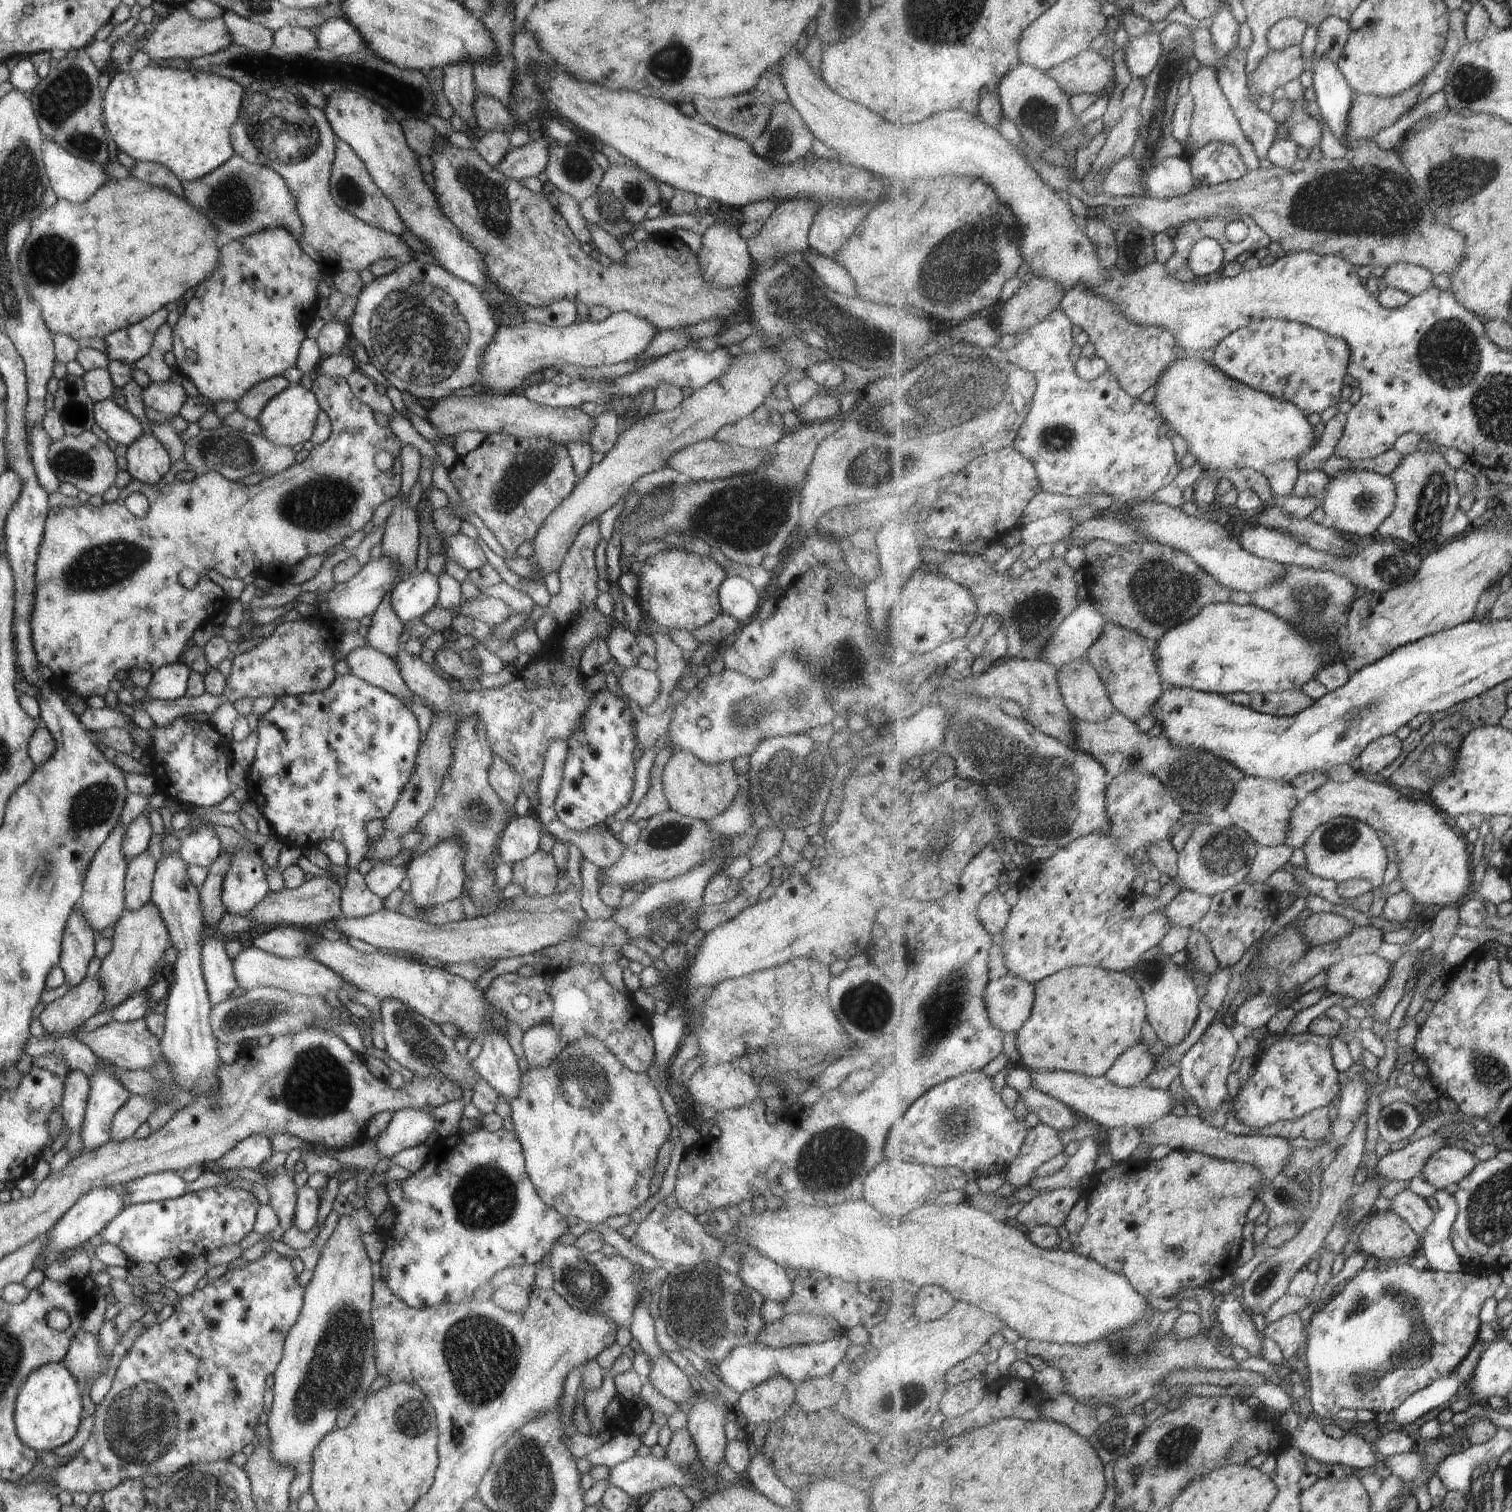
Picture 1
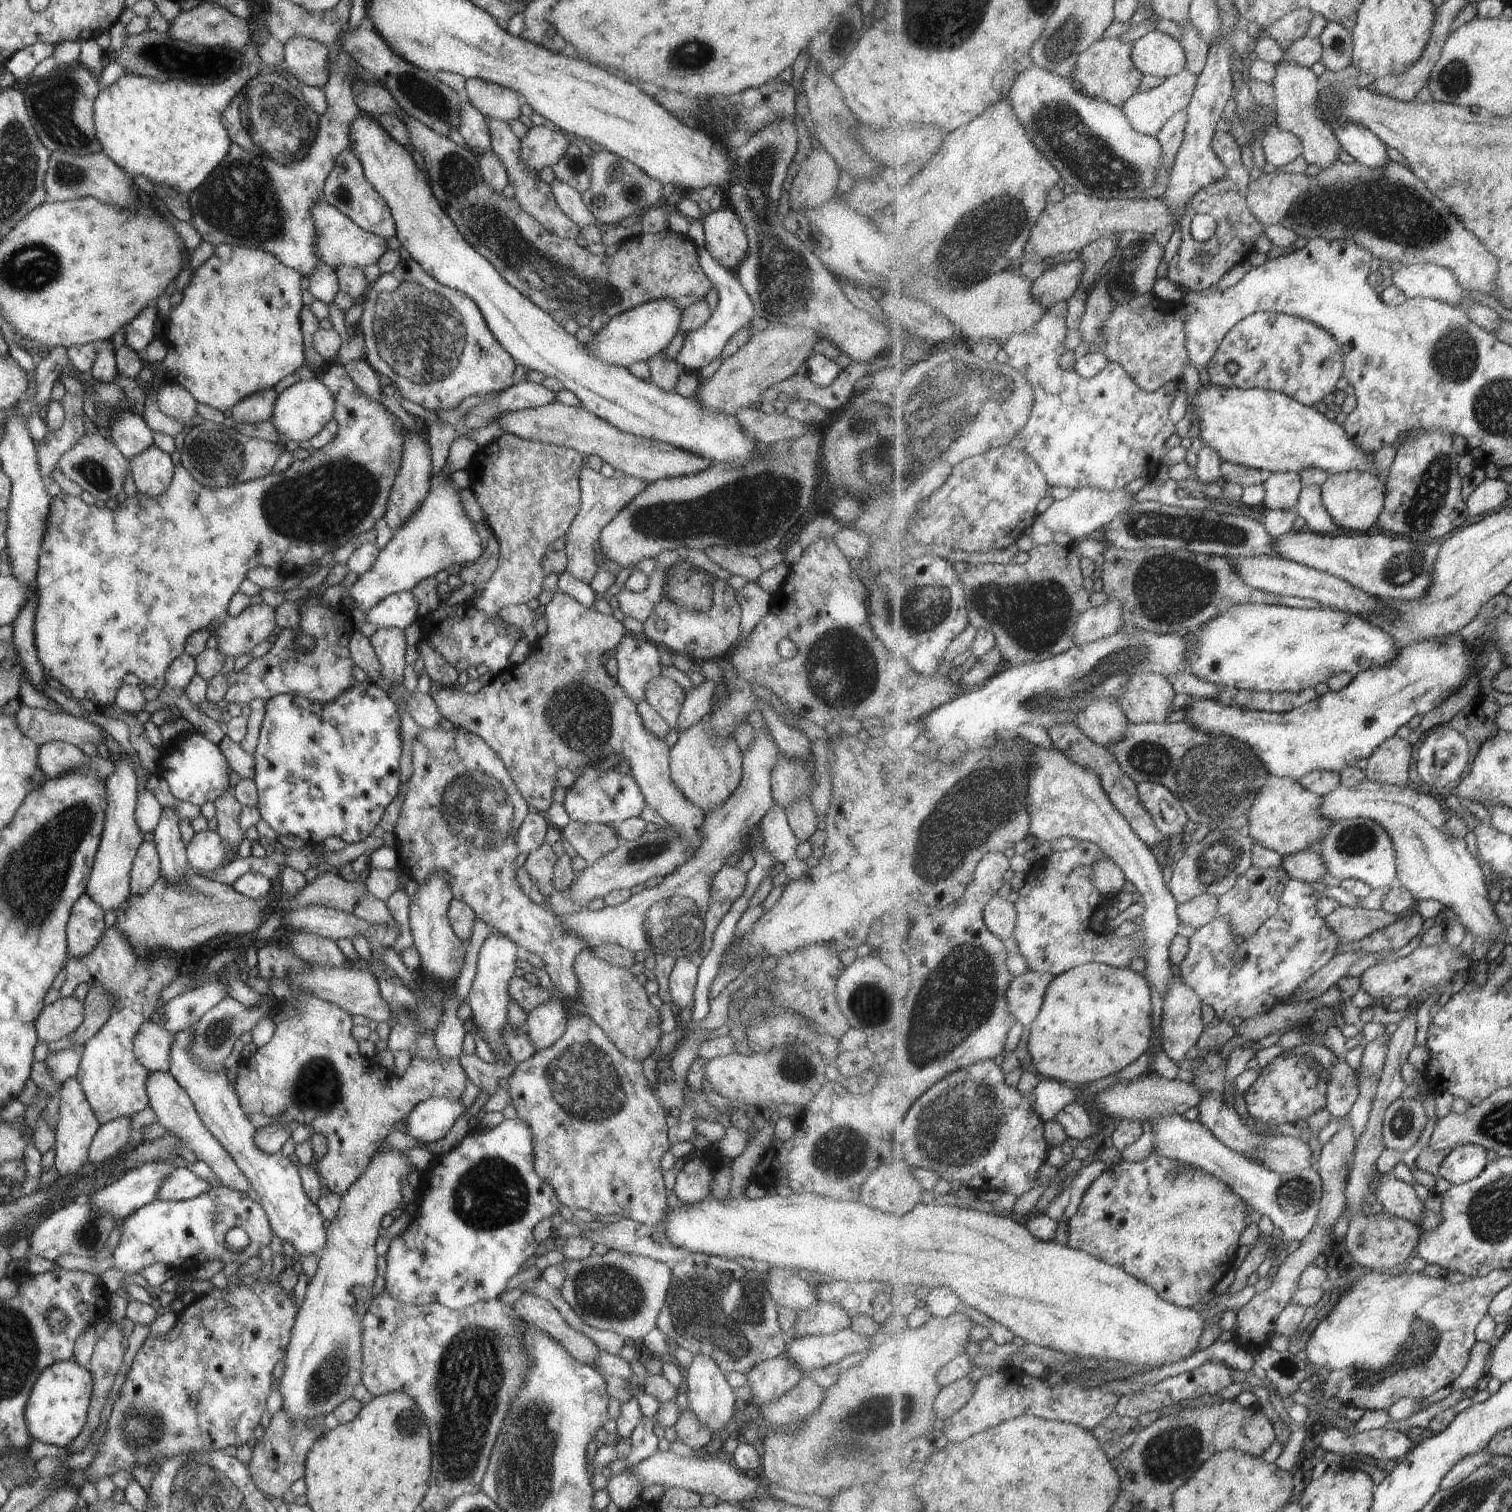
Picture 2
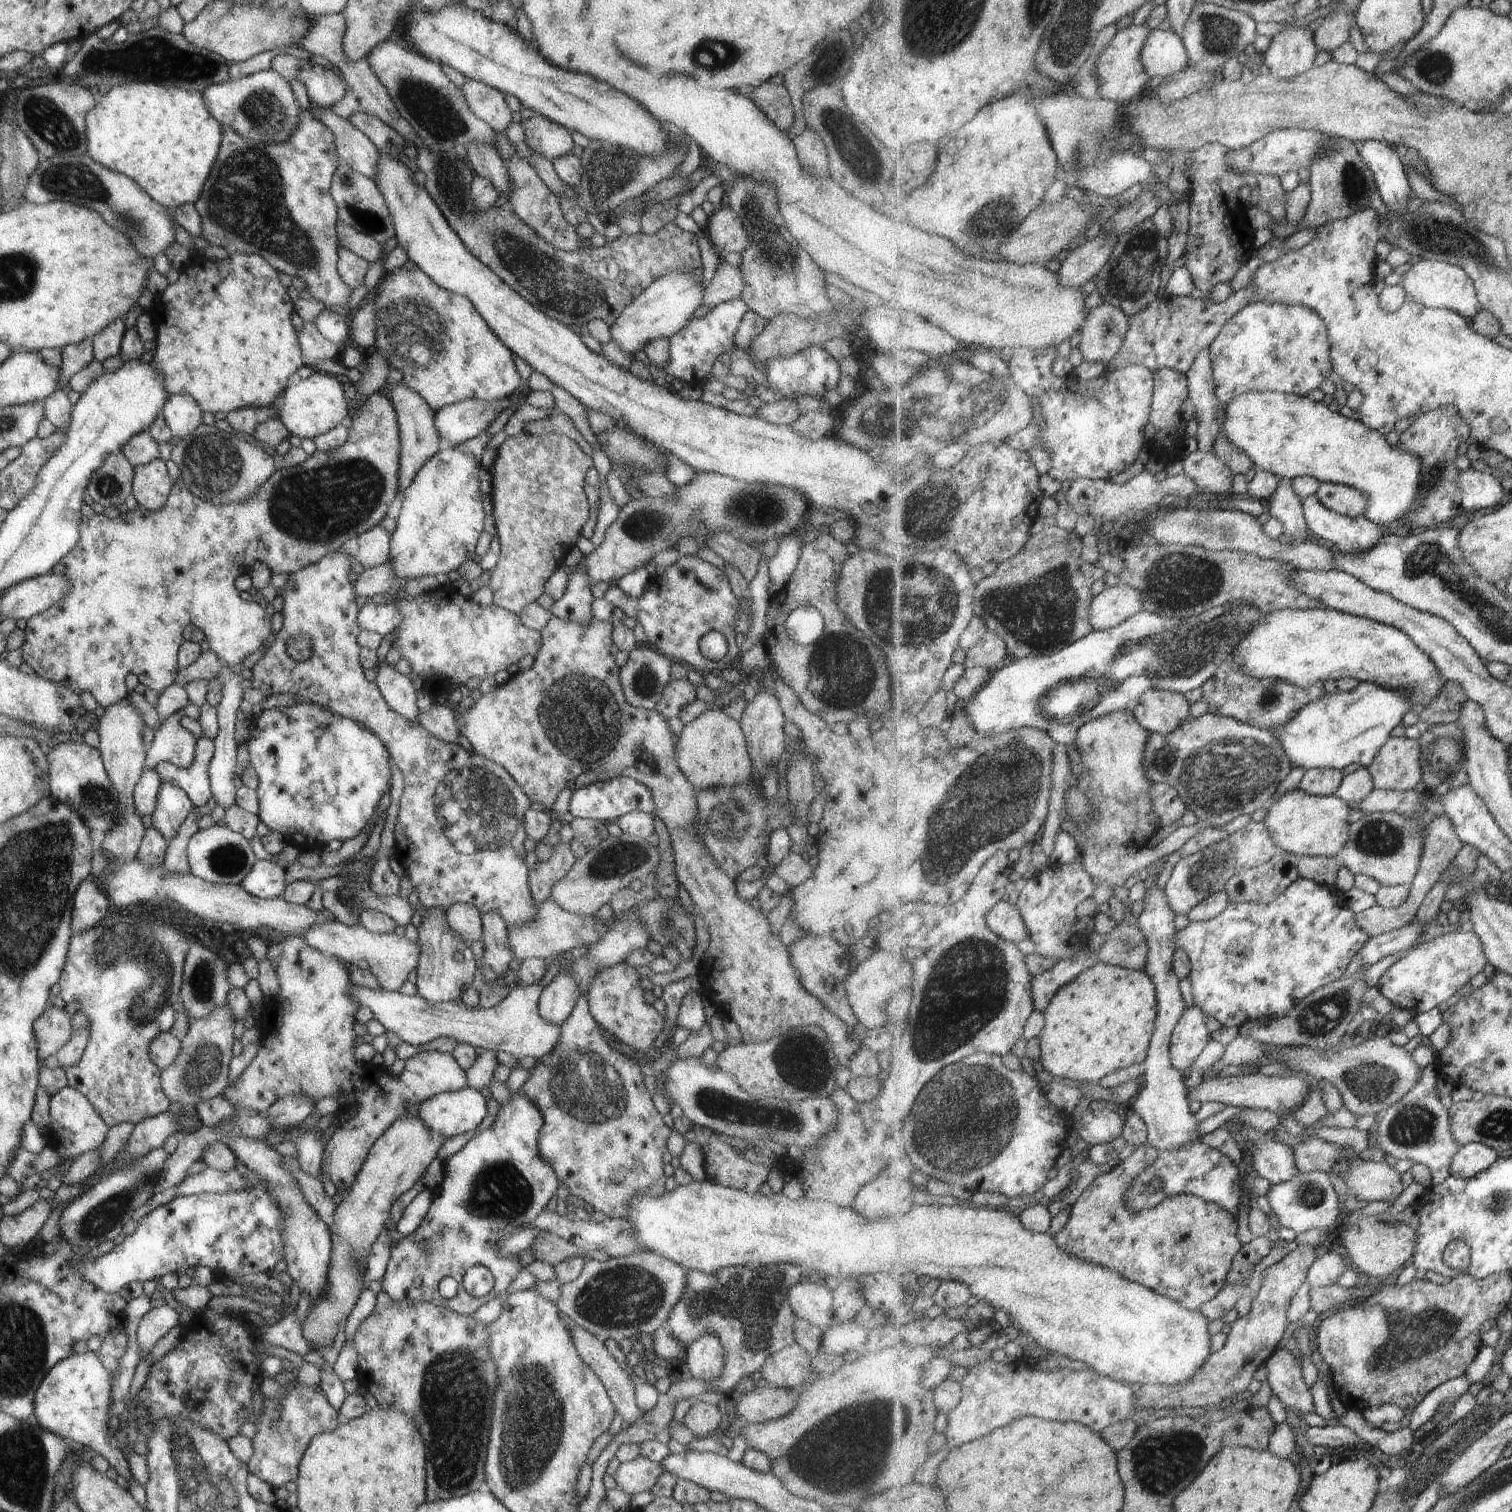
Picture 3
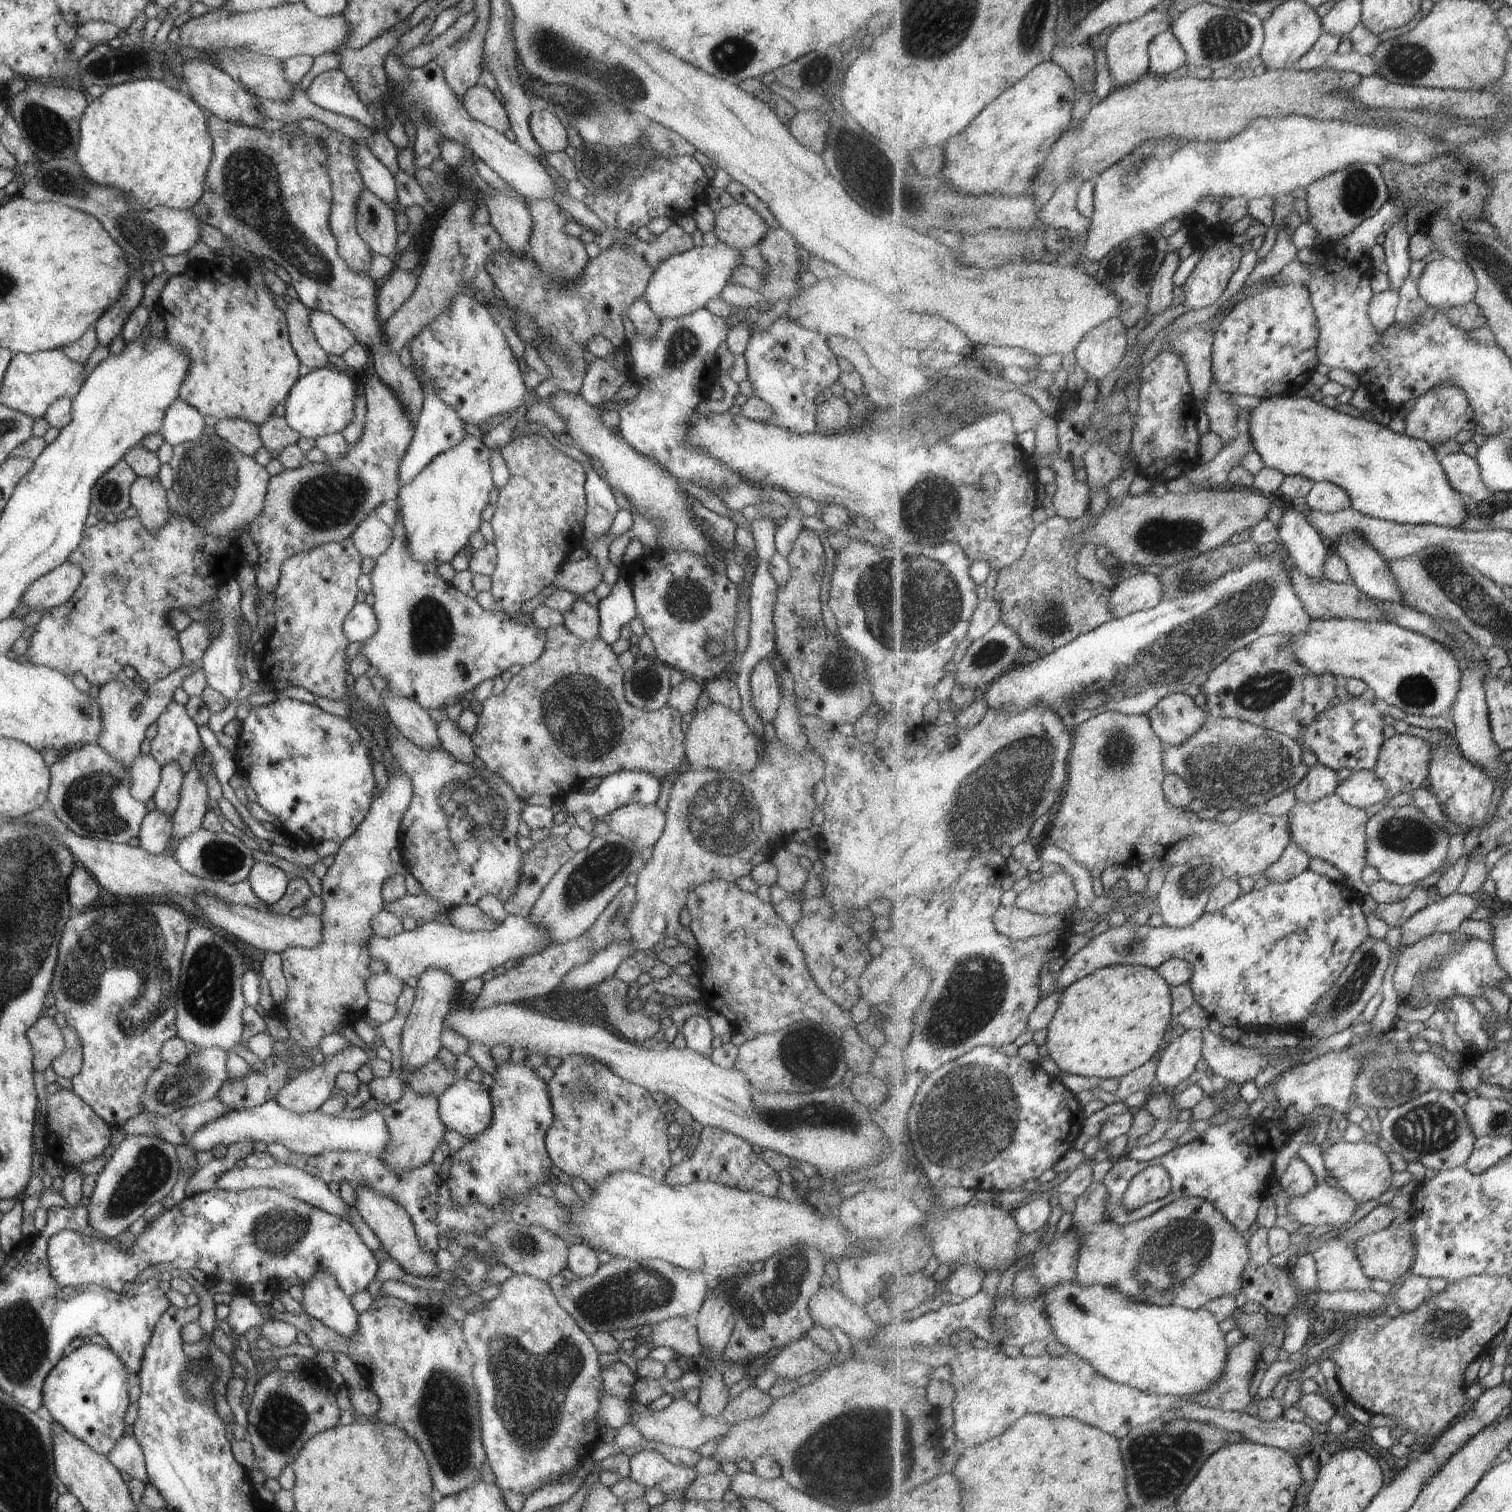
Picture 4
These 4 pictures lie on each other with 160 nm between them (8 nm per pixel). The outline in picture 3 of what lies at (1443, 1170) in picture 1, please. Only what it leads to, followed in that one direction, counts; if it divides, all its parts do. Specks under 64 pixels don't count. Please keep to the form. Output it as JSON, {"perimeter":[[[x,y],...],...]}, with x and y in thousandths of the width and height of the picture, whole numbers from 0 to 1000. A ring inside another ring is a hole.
{"perimeter":[[[972,756],[962,763],[959,778],[964,780],[972,780],[986,772],[991,766],[991,763],[985,758],[979,756]]]}

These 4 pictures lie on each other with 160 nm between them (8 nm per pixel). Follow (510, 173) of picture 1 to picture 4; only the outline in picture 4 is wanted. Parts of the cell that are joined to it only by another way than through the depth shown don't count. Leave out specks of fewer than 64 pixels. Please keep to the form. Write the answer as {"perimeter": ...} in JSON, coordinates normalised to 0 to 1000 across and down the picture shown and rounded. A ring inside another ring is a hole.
{"perimeter":[[[354,69],[349,83],[354,95],[360,101],[372,100],[375,97],[374,85],[363,71]]]}

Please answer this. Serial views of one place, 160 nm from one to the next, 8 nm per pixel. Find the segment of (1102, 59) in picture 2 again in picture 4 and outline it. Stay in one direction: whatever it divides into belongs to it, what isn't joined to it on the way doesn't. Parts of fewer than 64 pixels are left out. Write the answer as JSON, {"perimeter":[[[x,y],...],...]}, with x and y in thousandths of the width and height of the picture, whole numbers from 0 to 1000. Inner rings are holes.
{"perimeter":[[[760,7],[752,13],[740,17],[731,26],[731,41],[737,58],[748,57],[761,47],[760,31],[761,27],[769,21],[775,19],[773,8]]]}

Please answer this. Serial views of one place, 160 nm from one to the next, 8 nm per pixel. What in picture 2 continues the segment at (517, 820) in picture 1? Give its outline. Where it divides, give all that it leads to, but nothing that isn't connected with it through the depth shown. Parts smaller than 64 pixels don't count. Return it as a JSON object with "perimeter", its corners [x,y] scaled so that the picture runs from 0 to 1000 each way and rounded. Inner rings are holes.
{"perimeter":[[[349,538],[340,554],[343,565],[347,564],[349,565],[358,559],[360,557],[359,553],[362,550],[362,545],[360,538]]]}

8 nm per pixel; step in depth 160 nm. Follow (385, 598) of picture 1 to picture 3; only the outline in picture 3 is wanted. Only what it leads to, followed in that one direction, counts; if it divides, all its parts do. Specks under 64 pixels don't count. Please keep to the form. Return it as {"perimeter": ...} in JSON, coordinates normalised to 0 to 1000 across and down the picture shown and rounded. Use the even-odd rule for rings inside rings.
{"perimeter":[[[255,437],[251,438],[248,442],[247,452],[256,467],[267,476],[276,478],[277,470],[274,466],[274,456],[271,448],[263,444],[261,440]],[[198,464],[194,465],[190,468],[181,468],[180,469],[173,470],[172,473],[167,475],[167,479],[165,482],[165,488],[163,489],[165,503],[164,504],[167,506],[169,509],[171,518],[169,522],[169,527],[171,529],[171,542],[174,544],[179,550],[187,552],[192,552],[194,556],[196,556],[197,560],[203,560],[208,562],[208,560],[212,560],[218,557],[218,556],[224,556],[227,557],[230,554],[236,553],[237,550],[241,549],[243,542],[247,537],[249,536],[248,533],[251,530],[251,528],[253,526],[255,522],[257,524],[258,521],[257,515],[259,512],[257,511],[257,498],[255,493],[253,493],[253,489],[245,484],[243,481],[241,481],[237,477],[232,476],[231,474],[226,474],[223,472],[209,466],[208,465]]]}

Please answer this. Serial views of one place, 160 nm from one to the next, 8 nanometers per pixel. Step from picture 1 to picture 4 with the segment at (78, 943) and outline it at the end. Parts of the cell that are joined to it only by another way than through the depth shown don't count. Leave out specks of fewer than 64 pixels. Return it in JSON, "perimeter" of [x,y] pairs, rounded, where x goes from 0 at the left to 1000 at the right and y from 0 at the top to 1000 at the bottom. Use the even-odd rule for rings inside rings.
{"perimeter":[[[51,571],[44,582],[45,596],[48,599],[48,603],[55,603],[65,591],[63,582],[54,573]]]}

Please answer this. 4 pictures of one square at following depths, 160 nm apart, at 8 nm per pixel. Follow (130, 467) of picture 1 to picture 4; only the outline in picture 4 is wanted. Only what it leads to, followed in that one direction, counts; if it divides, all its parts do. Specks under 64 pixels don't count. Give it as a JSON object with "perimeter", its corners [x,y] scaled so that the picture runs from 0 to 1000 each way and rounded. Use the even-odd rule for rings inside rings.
{"perimeter":[[[104,314],[89,315],[86,321],[86,334],[90,337],[90,342],[97,350],[102,353],[110,345],[113,341],[109,330],[109,325]]]}

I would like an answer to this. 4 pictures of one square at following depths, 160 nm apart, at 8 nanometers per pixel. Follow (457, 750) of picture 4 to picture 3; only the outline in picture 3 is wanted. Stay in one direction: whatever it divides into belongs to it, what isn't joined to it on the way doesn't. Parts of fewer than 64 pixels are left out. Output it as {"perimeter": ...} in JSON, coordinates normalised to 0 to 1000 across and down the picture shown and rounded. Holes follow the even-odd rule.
{"perimeter":[[[285,465],[282,470],[277,470],[275,478],[288,488],[296,491],[302,491],[303,481],[300,471],[293,466]]]}

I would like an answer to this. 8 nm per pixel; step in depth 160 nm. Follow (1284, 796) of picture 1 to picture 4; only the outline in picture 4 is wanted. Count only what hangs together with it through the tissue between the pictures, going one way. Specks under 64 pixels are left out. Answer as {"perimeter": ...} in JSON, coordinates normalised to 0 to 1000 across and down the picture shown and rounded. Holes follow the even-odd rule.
{"perimeter":[[[883,525],[868,531],[858,530],[851,538],[853,541],[852,548],[854,558],[868,568],[875,568],[882,571],[891,579],[892,583],[901,581],[901,577],[905,572],[903,546],[907,541],[903,536],[891,532]]]}

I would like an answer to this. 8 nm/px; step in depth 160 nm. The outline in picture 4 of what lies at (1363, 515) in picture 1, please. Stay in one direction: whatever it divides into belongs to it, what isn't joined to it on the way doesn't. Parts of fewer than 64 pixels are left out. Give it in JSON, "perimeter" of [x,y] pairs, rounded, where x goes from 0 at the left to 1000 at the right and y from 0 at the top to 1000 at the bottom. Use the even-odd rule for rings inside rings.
{"perimeter":[[[874,318],[869,319],[866,328],[862,331],[862,335],[868,338],[885,339],[894,335],[892,325],[885,320]]]}

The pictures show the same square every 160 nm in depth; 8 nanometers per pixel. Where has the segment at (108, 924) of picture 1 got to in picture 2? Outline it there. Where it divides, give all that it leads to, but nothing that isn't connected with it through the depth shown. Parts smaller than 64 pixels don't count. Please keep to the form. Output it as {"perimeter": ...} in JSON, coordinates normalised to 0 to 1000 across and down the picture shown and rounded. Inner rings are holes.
{"perimeter":[[[81,497],[78,503],[75,504],[74,511],[69,515],[70,534],[69,537],[68,549],[63,563],[60,579],[56,587],[63,599],[69,603],[76,603],[86,591],[86,574],[91,560],[95,557],[94,552],[89,545],[89,536],[91,526],[91,518],[89,510],[89,501]]]}

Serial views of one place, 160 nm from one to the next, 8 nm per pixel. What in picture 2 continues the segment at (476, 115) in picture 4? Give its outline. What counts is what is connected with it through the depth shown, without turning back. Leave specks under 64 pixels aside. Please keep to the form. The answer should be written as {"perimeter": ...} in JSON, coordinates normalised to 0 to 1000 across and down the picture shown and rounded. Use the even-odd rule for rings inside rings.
{"perimeter":[[[313,51],[308,52],[307,58],[310,68],[321,78],[333,81],[343,78],[345,65],[337,58]]]}

